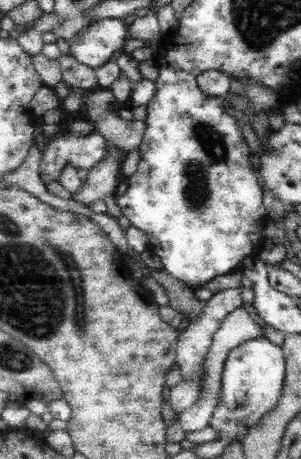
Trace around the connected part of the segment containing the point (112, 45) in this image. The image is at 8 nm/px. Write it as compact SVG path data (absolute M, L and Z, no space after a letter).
M105 18L103 20L90 22L71 41L71 55L81 64L86 64L92 69L103 66L107 63L115 52L124 48L124 43L129 39L130 28L123 19Z

